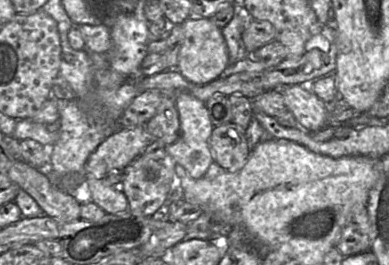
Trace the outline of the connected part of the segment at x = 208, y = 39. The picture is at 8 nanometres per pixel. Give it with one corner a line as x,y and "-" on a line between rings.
188,18
180,25
183,29
183,41
175,69
193,85
204,85
219,78
229,65
222,29
209,18

